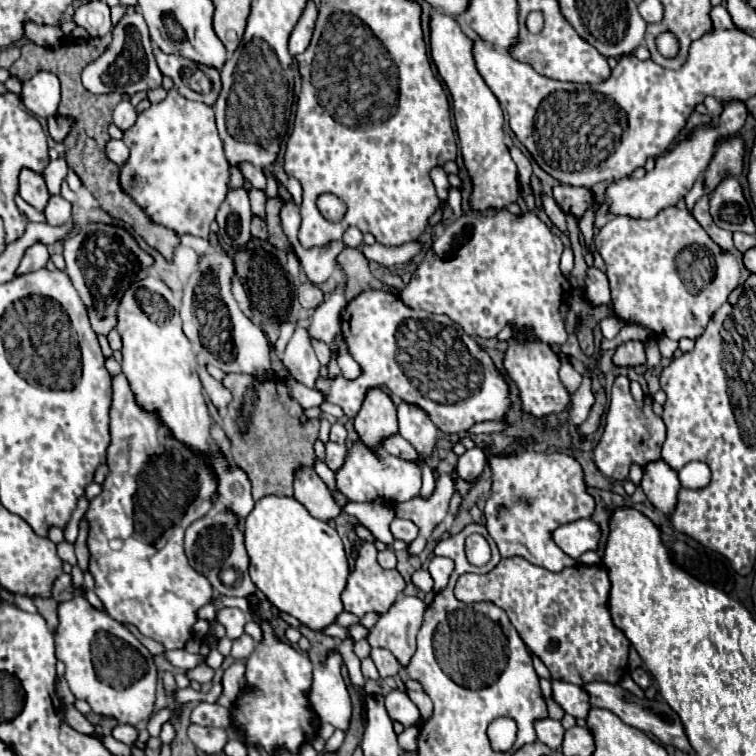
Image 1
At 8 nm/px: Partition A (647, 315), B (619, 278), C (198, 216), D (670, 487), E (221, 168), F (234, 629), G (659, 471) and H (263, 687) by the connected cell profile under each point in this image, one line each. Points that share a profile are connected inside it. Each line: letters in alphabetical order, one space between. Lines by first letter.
A B
C E
D G
F
H

